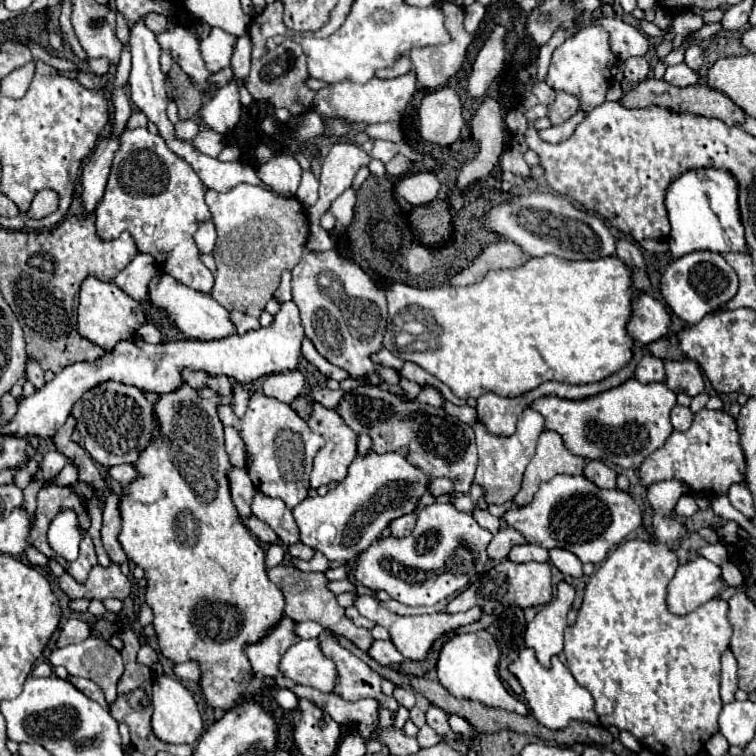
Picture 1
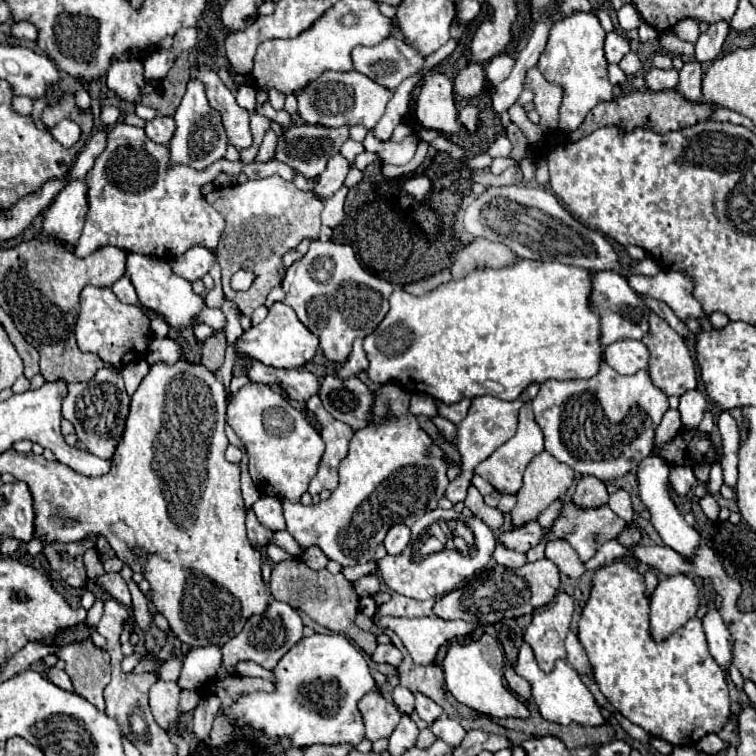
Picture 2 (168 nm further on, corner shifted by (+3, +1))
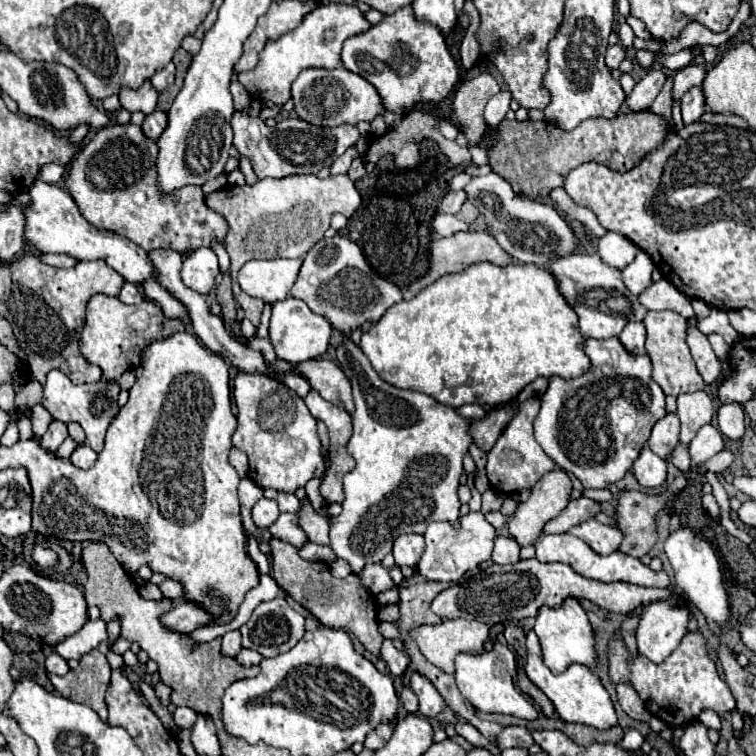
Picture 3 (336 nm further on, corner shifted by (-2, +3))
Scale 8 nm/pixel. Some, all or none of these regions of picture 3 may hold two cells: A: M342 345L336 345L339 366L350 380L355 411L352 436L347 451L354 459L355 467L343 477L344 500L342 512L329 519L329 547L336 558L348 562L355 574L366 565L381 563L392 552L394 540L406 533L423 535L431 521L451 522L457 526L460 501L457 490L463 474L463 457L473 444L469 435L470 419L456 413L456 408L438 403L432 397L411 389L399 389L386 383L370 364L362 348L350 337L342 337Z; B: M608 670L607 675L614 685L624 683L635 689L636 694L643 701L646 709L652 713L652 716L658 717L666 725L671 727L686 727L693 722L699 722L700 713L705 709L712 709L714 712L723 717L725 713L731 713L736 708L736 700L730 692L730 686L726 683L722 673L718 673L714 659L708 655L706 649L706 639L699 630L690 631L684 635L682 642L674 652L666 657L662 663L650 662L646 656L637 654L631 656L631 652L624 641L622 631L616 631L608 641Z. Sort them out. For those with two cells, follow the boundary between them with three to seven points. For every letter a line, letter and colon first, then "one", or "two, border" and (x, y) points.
A: one
B: one

